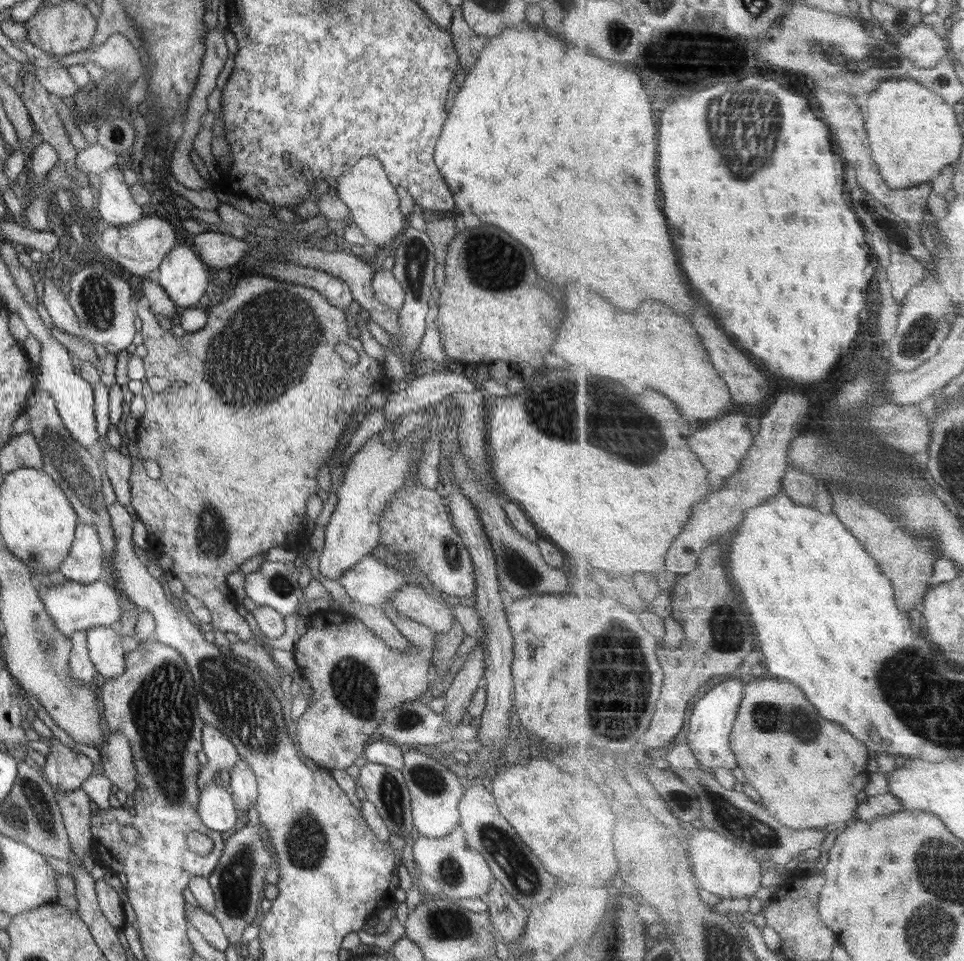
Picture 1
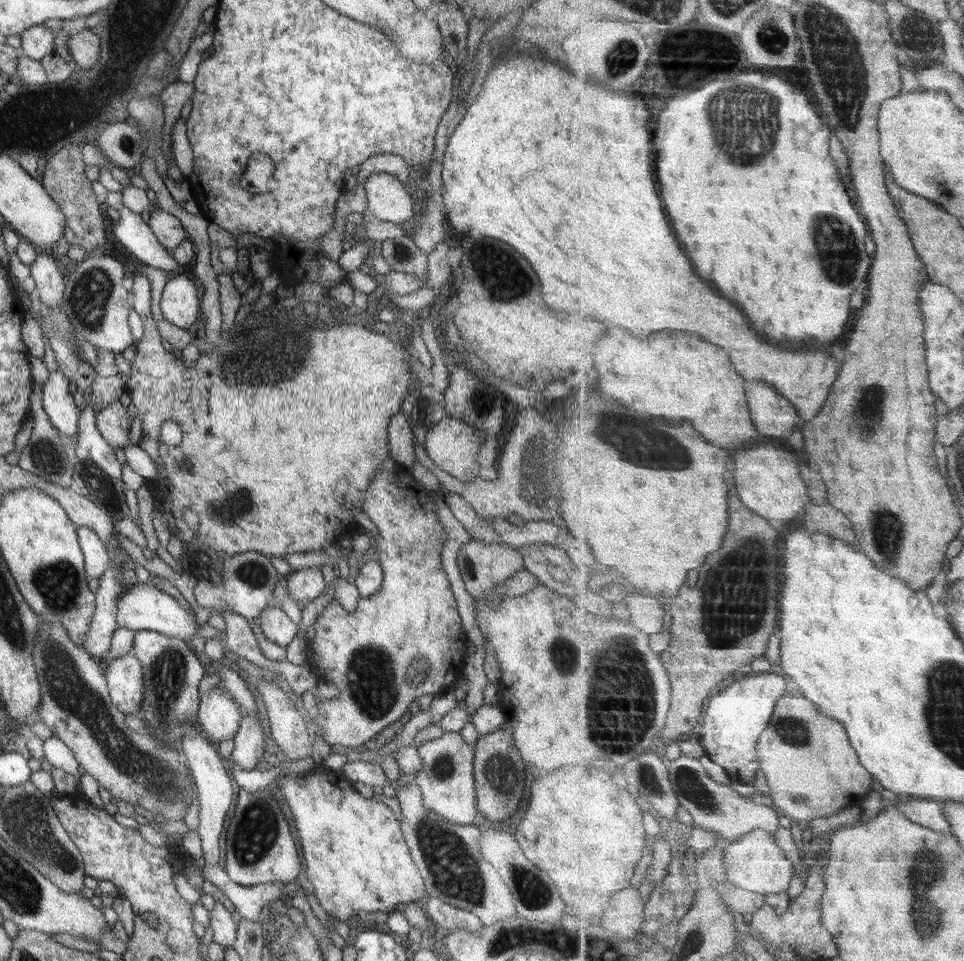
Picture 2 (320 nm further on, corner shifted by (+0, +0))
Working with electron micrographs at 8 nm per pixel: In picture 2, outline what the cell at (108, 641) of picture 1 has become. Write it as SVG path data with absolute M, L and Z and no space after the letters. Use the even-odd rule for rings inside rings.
M133 652L109 663L104 663L103 674L111 704L123 715L137 715L143 696L143 679L140 663Z

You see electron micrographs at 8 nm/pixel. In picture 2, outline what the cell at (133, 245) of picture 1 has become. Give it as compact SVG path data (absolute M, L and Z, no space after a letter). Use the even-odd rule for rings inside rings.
M159 209L146 214L145 221L159 244L169 252L186 237L179 219L164 210Z

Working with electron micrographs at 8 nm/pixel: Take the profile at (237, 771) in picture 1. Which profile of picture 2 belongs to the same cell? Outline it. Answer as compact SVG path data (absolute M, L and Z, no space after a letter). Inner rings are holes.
M243 715L233 736L233 742L230 760L244 769L254 769L264 753L263 729L259 717Z

